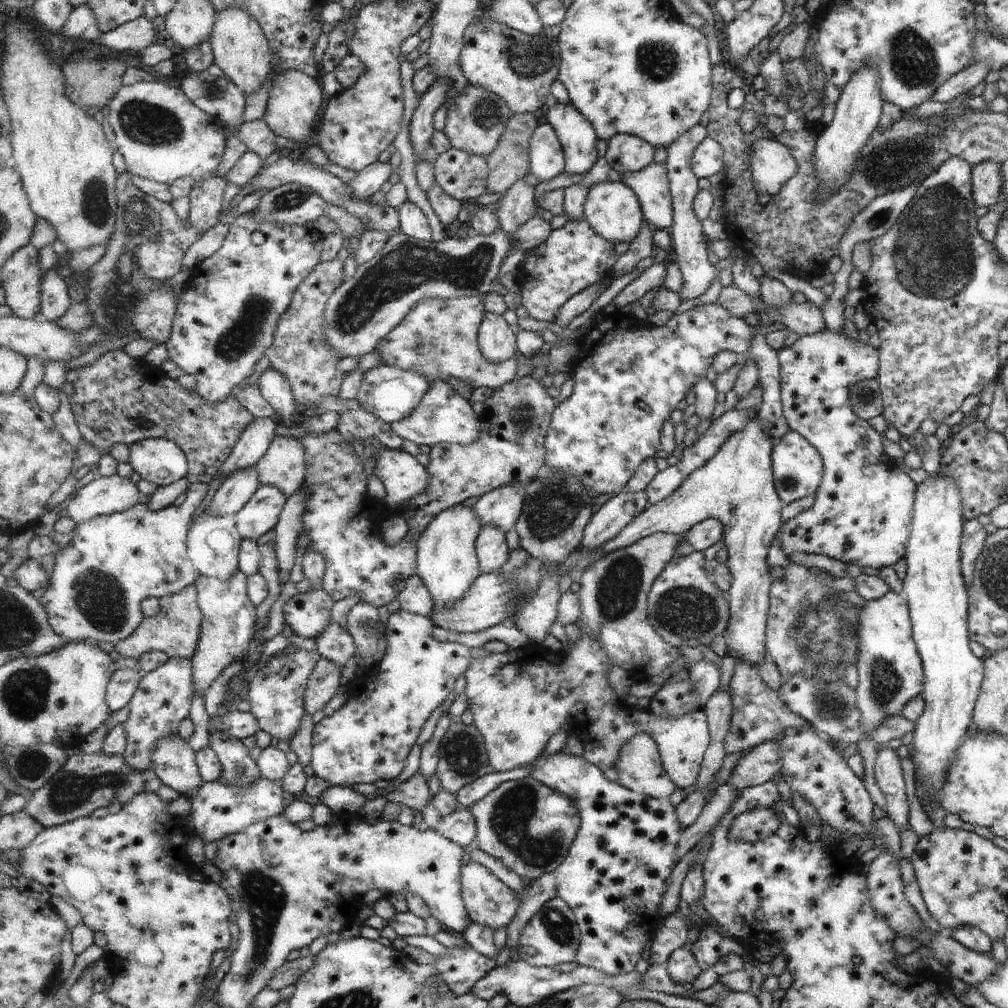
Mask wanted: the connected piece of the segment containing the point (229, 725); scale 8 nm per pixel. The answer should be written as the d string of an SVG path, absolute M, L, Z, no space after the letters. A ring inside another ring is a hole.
M233 710L224 717L211 718L208 729L209 734L221 731L222 733L229 733L242 741L257 734L259 730L261 730L259 721L251 710Z

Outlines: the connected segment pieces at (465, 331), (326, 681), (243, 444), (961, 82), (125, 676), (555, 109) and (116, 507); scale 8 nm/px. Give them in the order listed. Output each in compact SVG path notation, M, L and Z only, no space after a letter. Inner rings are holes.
M461 297L457 300L430 298L418 302L376 348L382 361L406 371L423 375L431 384L447 381L454 389L487 386L498 389L516 379L517 359L492 363L479 346L478 336L487 312L483 297Z
M322 657L311 673L307 688L304 690L306 713L315 714L317 710L322 710L329 704L341 686L341 674L343 674L341 665Z
M254 417L223 464L224 480L236 470L258 464L276 437L275 428L279 423L279 420L267 417Z
M978 60L971 63L967 68L950 76L930 96L931 101L951 102L961 95L965 95L973 86L983 82L985 74L989 72L990 64L986 60Z
M117 669L111 679L106 701L112 712L129 707L142 679L142 670Z
M556 102L548 111L547 111L547 122L551 123L555 130L558 131L559 138L562 142L563 148L566 154L566 170L570 173L586 173L591 168L593 164L597 162L597 156L599 156L599 144L600 136L597 134L593 123L571 102L568 103L559 103Z
M118 475L99 477L76 487L68 502L67 514L75 523L87 522L98 516L117 514L132 509L137 503L141 502L142 496L137 484L128 480L127 477L123 478Z

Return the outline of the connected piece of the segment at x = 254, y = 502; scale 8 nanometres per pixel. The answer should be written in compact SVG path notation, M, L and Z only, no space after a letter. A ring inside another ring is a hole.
M263 485L246 506L234 515L242 538L257 541L273 531L288 500L288 496L277 485Z

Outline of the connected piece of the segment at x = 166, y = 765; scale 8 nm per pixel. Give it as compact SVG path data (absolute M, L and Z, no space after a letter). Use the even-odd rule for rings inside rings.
M178 734L166 736L158 742L152 754L152 774L181 796L191 798L193 794L197 794L193 790L205 784L196 754L189 746L188 740Z

